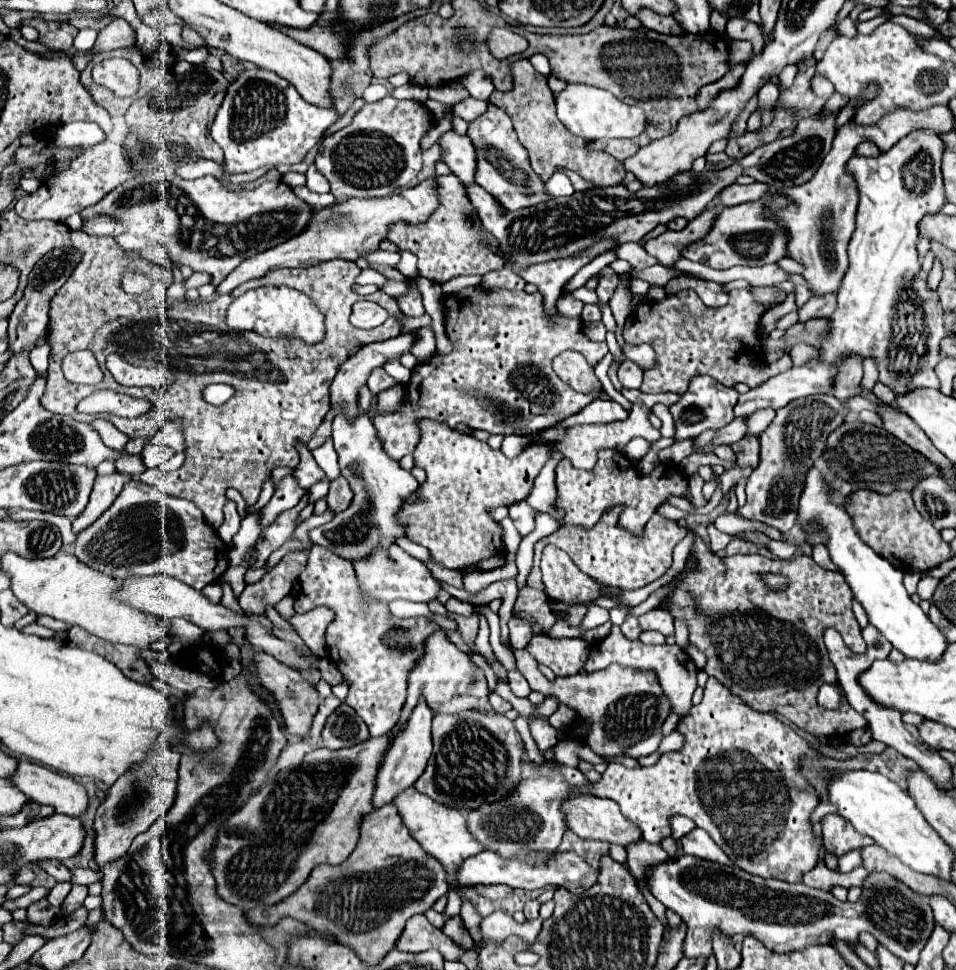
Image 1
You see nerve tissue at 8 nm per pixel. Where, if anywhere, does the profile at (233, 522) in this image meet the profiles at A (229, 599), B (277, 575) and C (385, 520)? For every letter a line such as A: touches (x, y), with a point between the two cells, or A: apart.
A: apart
B: apart
C: apart

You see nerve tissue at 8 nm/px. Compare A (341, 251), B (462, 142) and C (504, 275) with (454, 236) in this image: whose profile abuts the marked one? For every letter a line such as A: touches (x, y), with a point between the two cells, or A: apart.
A: touches (427, 217)
B: touches (458, 178)
C: touches (493, 270)

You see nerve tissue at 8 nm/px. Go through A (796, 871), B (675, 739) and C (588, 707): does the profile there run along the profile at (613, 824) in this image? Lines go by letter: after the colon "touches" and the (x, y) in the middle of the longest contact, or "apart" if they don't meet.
A: touches (619, 808)
B: apart
C: apart

